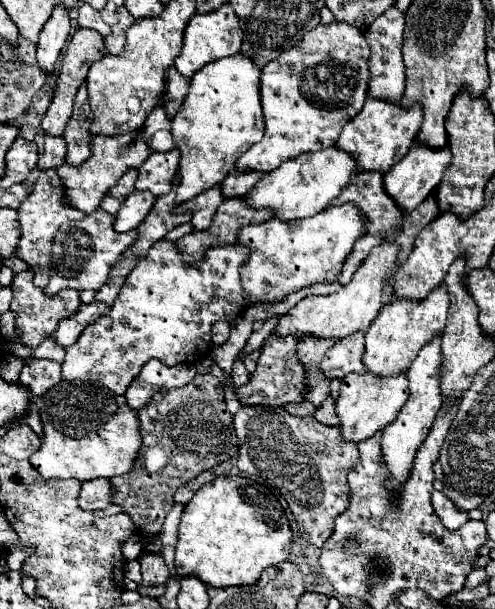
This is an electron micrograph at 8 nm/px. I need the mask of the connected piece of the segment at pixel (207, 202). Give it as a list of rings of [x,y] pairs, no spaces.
[[[209,188],[205,192],[201,192],[199,196],[195,196],[195,200],[189,200],[187,204],[177,206],[173,212],[175,214],[183,214],[187,210],[191,210],[191,224],[195,230],[207,230],[211,224],[211,218],[215,216],[217,206],[223,202],[223,196],[217,188]]]

